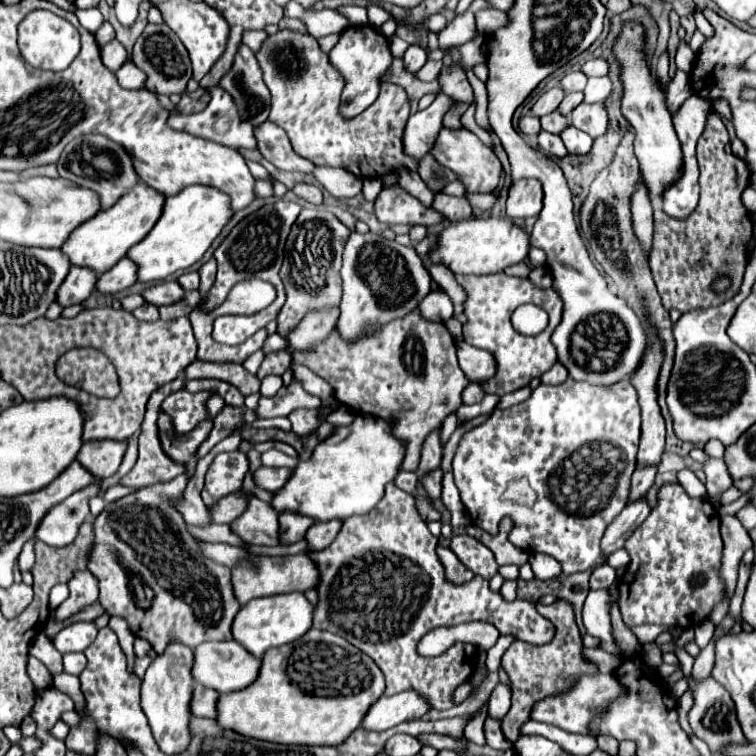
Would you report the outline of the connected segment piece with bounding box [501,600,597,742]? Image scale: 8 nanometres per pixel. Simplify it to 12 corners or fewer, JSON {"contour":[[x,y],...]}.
{"contour":[[567,600],[537,612],[557,630],[545,646],[515,640],[501,658],[511,702],[501,730],[519,738],[539,700],[597,666]]}

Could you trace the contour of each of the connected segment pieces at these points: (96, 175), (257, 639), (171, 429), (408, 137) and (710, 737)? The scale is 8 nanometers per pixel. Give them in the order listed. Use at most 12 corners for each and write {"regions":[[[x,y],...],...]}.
{"regions":[[[99,134],[79,136],[61,178],[97,192],[101,210],[139,182],[131,156]],[[303,592],[253,598],[233,638],[255,658],[301,638],[313,606]],[[159,414],[159,440],[167,456],[187,462],[193,476],[195,450],[209,436],[213,420],[177,438],[171,416]],[[437,92],[429,108],[409,116],[403,152],[419,160],[431,150],[443,116],[455,106]],[[717,680],[695,682],[689,724],[711,750],[747,742]]]}

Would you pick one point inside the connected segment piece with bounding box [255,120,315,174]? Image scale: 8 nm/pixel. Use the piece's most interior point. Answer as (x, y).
(272, 142)

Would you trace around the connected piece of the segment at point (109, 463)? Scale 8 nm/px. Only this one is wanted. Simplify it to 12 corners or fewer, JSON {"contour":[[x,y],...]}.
{"contour":[[85,442],[83,468],[103,480],[117,472],[125,442]]}

